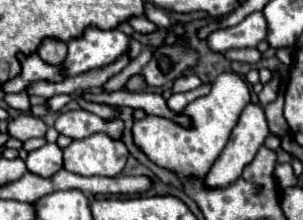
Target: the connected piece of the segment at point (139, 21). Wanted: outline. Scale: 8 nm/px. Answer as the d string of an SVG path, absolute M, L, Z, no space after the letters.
M146 16L130 18L130 20L128 20L128 24L130 24L136 32L140 32L140 34L152 34L152 32L156 32L156 30L158 30L158 26L156 26L154 22L150 22Z

